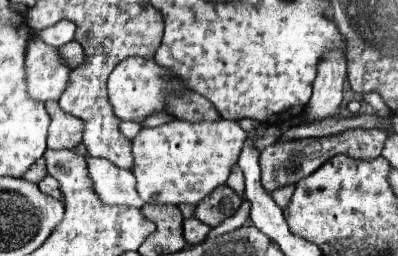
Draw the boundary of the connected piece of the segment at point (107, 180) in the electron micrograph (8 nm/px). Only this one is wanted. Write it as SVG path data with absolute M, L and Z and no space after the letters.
M80 144L74 150L86 158L94 192L104 204L108 206L122 204L122 206L132 206L132 208L140 208L144 204L140 194L136 192L136 180L130 170L116 168L112 162L104 158L90 156L84 144Z

